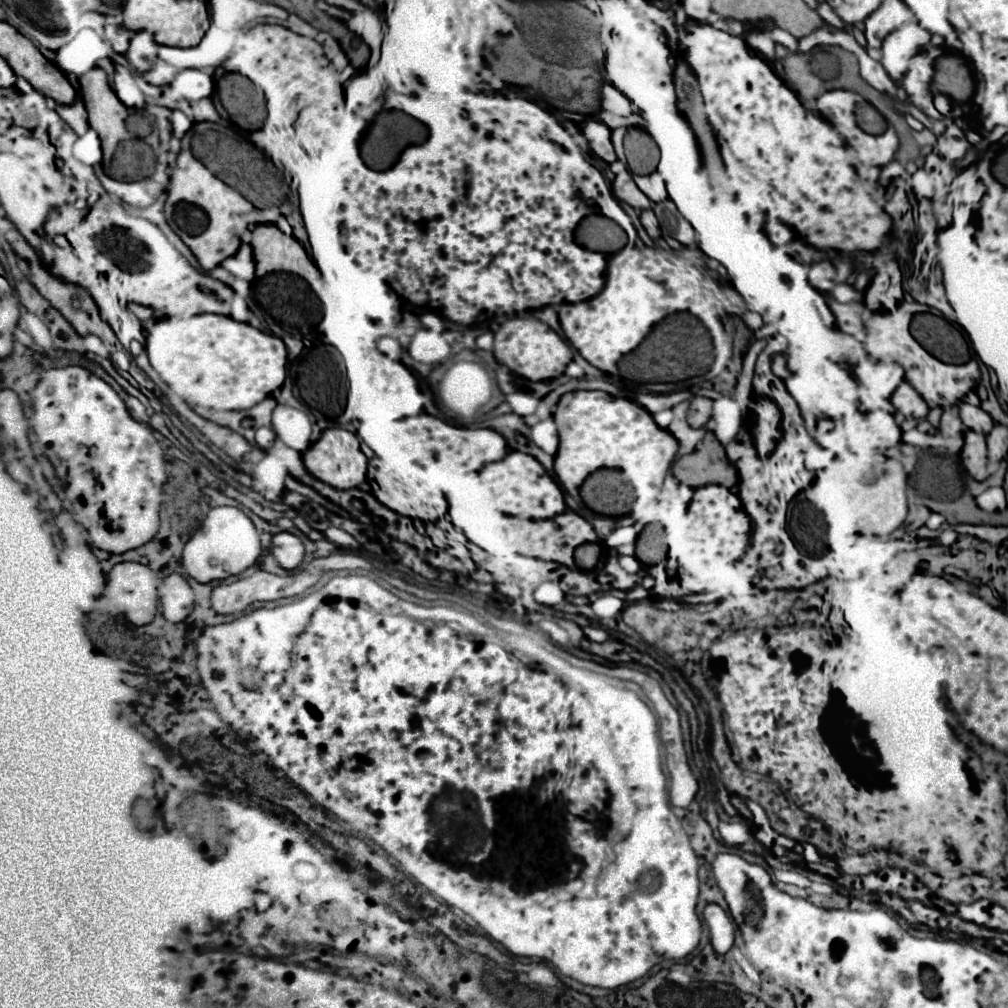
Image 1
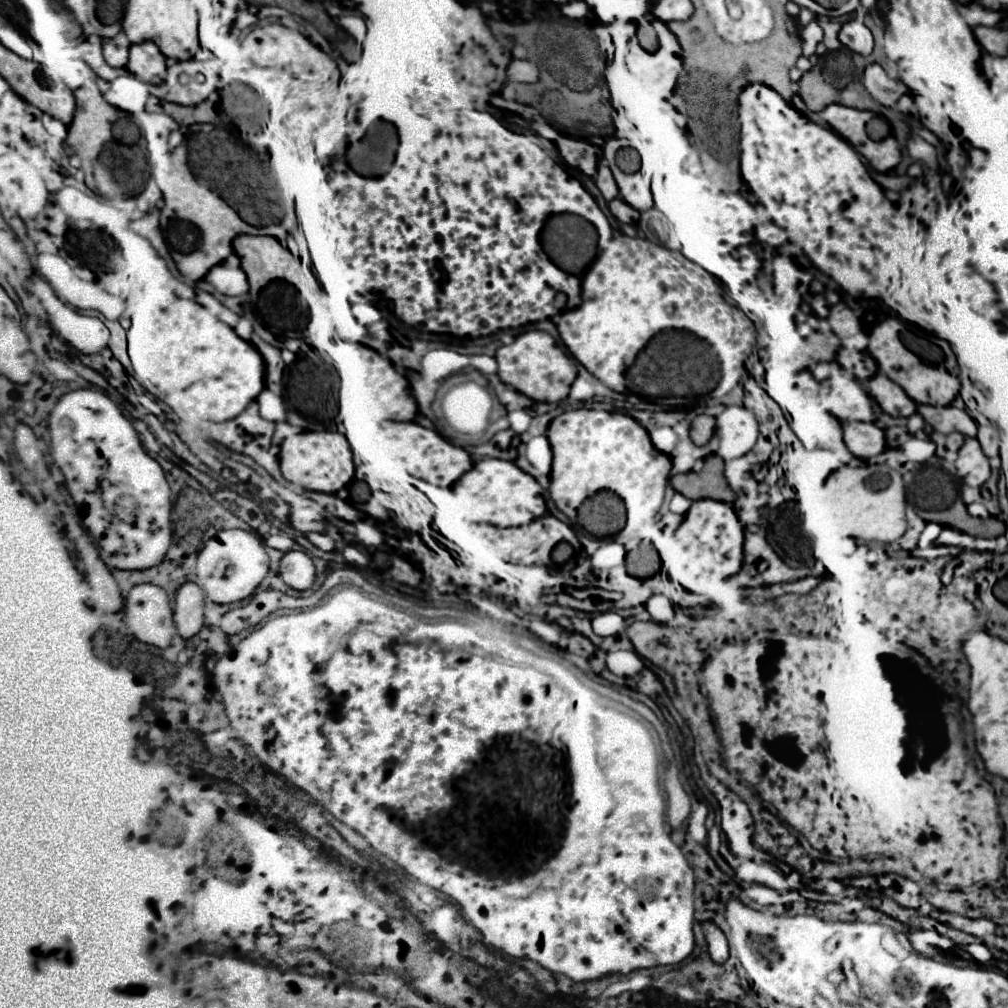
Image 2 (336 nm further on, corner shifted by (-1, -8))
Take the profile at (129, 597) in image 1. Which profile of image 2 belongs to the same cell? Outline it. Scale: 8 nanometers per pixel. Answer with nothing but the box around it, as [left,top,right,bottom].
[125,583,175,647]

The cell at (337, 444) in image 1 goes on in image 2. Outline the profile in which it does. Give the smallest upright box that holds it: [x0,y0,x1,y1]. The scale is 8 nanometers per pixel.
[279,431,355,493]

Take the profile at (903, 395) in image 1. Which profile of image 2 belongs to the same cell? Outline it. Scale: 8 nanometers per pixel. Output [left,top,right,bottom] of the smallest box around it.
[867,373,917,417]

